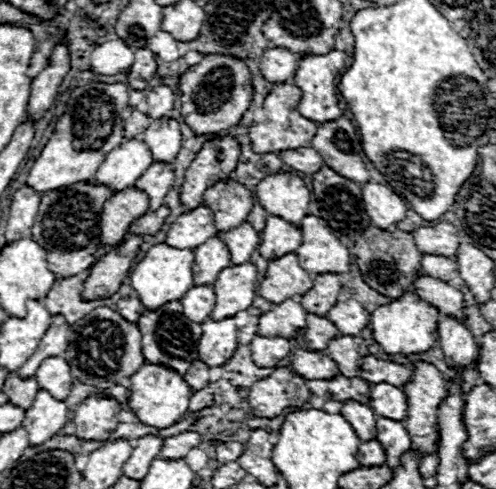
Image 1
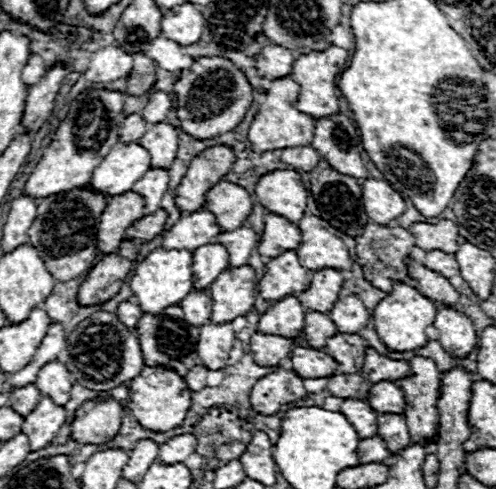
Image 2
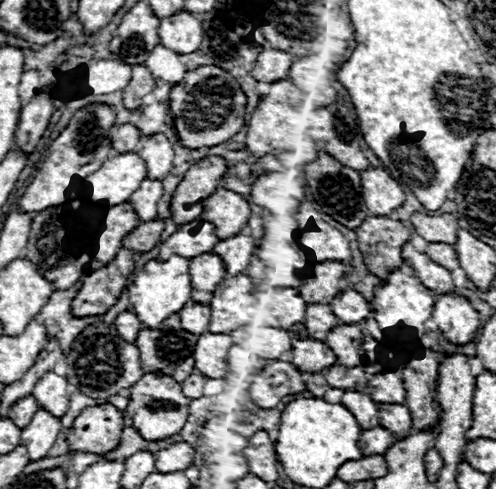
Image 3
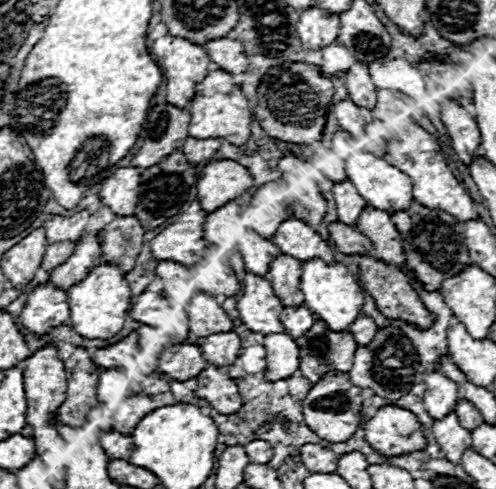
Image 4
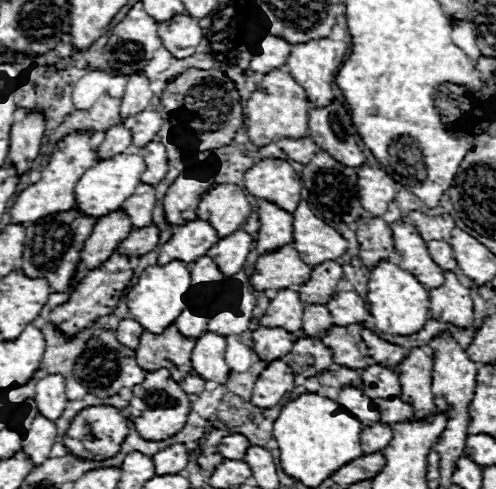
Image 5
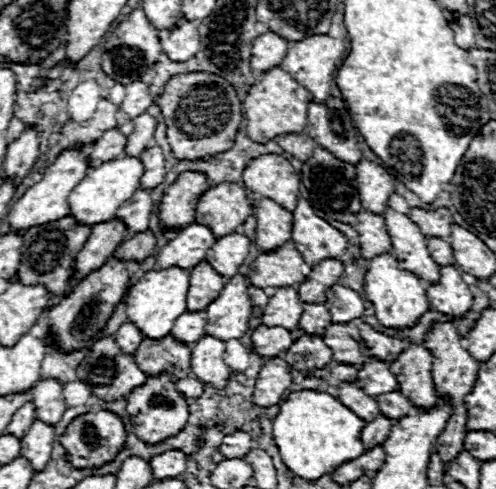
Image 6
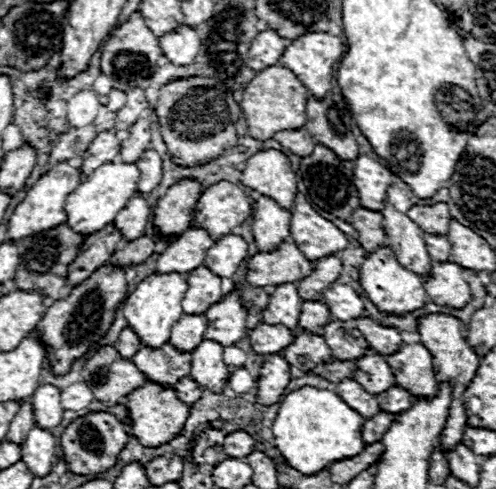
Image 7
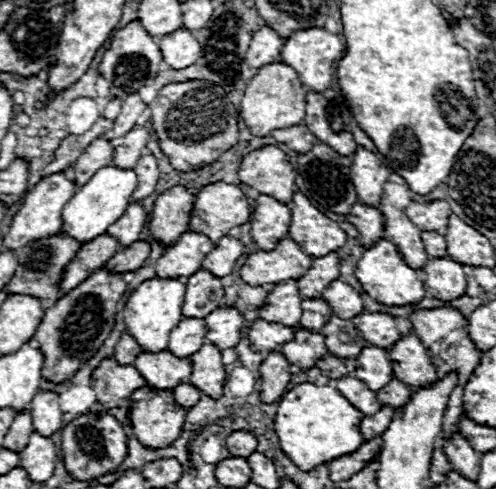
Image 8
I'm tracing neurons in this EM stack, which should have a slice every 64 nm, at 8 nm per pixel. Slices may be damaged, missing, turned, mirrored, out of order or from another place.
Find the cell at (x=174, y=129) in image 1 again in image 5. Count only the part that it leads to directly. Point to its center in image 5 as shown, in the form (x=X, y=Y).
(x=157, y=164)

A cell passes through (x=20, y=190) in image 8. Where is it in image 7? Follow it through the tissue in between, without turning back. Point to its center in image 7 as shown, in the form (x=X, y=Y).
(x=18, y=165)

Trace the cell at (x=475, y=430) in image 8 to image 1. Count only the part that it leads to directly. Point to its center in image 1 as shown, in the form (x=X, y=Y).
(x=493, y=471)

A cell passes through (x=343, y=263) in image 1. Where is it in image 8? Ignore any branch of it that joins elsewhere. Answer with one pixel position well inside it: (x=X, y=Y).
(x=316, y=234)

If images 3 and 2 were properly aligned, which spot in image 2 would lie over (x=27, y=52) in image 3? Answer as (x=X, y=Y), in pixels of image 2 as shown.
(x=28, y=46)

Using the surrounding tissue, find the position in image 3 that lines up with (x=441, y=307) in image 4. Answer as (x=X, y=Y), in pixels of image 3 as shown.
(x=50, y=310)

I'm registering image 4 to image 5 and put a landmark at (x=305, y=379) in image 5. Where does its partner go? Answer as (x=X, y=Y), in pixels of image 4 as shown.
(x=187, y=382)

